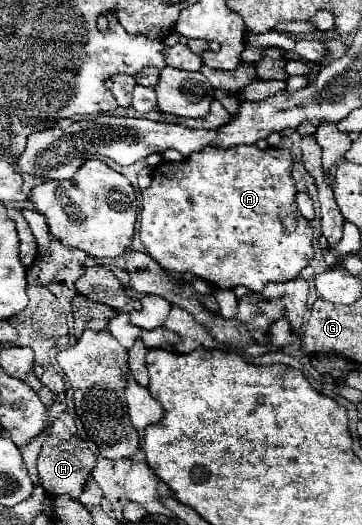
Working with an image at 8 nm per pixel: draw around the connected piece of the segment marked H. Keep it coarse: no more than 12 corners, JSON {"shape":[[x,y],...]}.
{"shape":[[53,422],[37,470],[49,496],[79,498],[95,464],[85,440]]}

